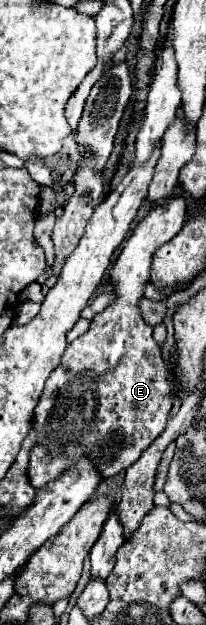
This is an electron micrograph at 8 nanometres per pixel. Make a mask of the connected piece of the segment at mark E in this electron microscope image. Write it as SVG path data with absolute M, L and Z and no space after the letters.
M182 196L168 198L164 204L152 208L134 228L132 236L126 240L118 260L112 266L110 280L114 286L114 292L118 300L110 304L104 312L96 314L90 330L82 334L78 340L68 344L60 366L50 374L46 388L42 392L42 398L34 410L34 426L38 432L38 444L32 448L30 454L30 482L34 488L42 488L56 476L60 476L66 468L78 462L80 456L94 452L98 454L102 446L106 446L106 438L110 432L116 432L122 436L122 442L118 446L118 454L110 464L102 464L102 476L114 476L122 470L126 470L130 464L138 460L138 456L160 436L160 432L166 428L168 412L172 408L170 402L170 384L168 384L168 370L166 362L162 358L162 348L152 338L152 326L148 326L142 316L138 302L144 296L144 286L150 280L150 266L154 252L166 244L170 238L174 238L182 224L186 222L186 200Z

